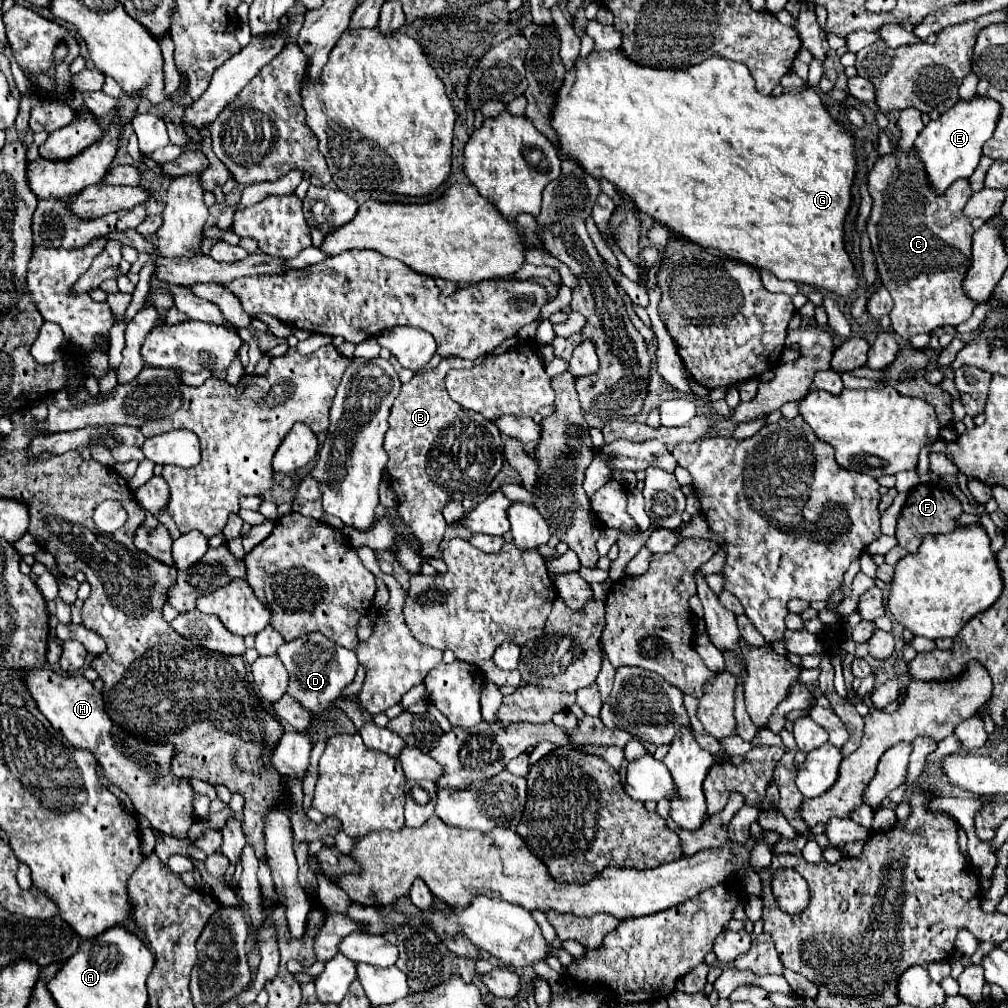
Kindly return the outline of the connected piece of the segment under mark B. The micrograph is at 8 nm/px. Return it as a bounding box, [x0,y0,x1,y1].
[385,358,503,573]

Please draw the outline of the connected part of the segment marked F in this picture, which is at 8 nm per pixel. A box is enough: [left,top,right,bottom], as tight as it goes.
[897,484,963,554]

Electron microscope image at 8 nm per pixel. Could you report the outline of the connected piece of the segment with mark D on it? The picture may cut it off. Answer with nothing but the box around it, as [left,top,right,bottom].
[277,634,359,722]

